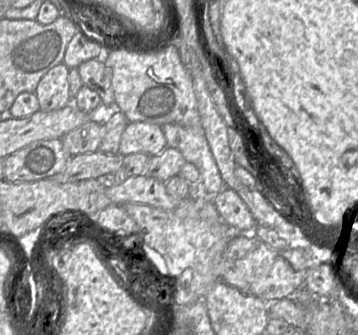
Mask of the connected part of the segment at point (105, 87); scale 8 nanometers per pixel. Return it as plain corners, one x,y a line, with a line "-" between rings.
96,59
83,62
78,67
83,84
96,91
107,107
117,107
111,84
112,70

